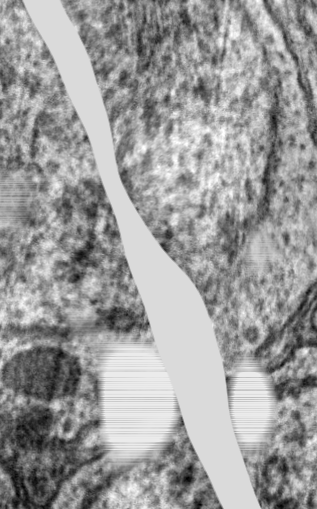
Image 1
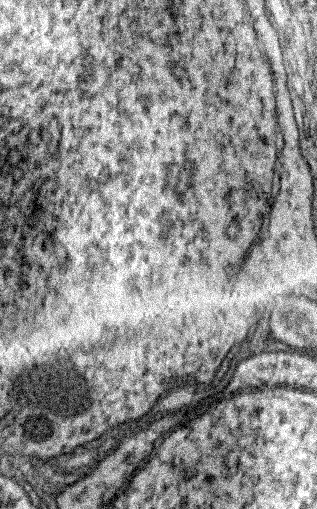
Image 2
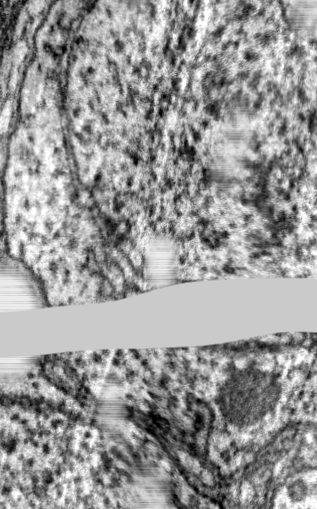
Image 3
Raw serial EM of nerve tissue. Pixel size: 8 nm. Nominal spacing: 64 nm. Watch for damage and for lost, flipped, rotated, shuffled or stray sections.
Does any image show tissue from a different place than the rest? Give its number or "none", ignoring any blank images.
none

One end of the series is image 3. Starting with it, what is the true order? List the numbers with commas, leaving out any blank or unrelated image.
3, 1, 2

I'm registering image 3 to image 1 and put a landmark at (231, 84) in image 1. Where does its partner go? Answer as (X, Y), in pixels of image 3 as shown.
(106, 67)

